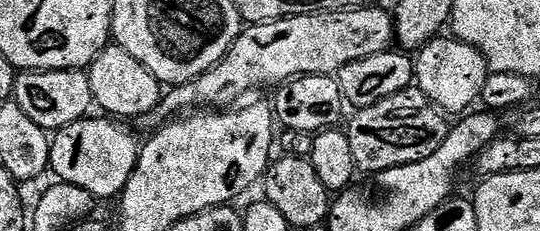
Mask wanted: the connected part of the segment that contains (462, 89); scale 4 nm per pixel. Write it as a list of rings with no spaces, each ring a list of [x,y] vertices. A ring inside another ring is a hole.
[[[439,35],[429,41],[417,50],[413,63],[416,88],[446,115],[462,115],[473,110],[479,104],[484,83],[491,73],[490,64],[484,59],[484,55],[480,55],[476,47],[458,40],[453,35]]]

